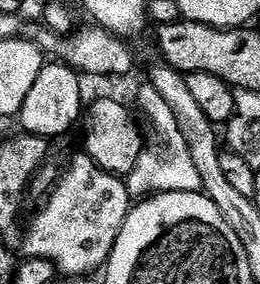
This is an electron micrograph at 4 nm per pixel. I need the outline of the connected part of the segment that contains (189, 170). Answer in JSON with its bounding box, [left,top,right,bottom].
[125,83,203,199]

